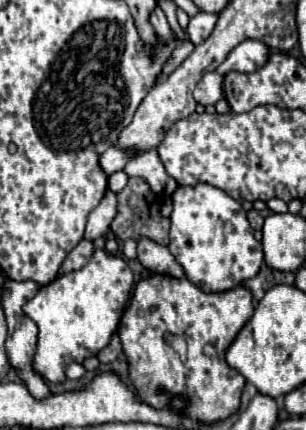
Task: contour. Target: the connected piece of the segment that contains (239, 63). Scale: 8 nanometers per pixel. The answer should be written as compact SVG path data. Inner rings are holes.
M244 40L242 44L238 44L238 48L234 48L234 52L230 52L230 56L216 70L220 74L226 74L230 70L248 74L262 68L268 58L270 50L266 48L266 44L262 44L260 40Z

